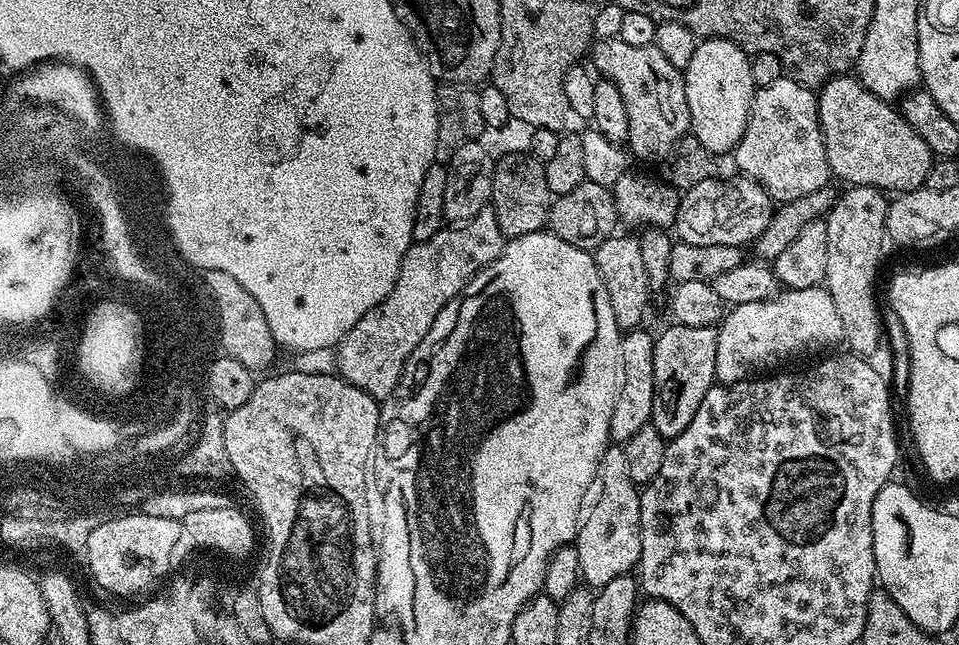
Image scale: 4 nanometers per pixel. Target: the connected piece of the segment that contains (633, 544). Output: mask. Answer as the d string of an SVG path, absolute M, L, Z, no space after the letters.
M609 446L604 452L598 473L599 488L600 497L593 508L591 505L587 509L574 541L583 583L596 590L614 578L629 575L639 565L642 554L641 489L630 478L630 466L623 447Z

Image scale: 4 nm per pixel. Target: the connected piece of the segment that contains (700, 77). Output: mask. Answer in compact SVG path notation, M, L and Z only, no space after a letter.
M715 39L700 40L694 50L694 58L690 58L690 66L682 69L686 106L690 110L690 122L692 123L691 135L696 136L698 142L702 142L702 146L706 146L706 150L710 150L713 154L731 153L746 130L748 115L752 109L752 95L757 89L754 78L750 74L751 65L749 53L741 50L737 44L729 40Z

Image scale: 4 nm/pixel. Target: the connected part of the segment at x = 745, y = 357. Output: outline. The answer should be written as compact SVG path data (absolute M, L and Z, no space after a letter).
M823 286L810 290L780 290L762 302L737 304L720 321L716 333L718 354L714 358L714 370L721 384L733 384L767 373L772 370L767 368L791 356L820 352L844 340L842 318L838 318L834 298L830 298L828 289Z

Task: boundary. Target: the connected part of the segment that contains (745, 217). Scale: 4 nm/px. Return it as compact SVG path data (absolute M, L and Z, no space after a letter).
M736 174L733 180L713 178L698 182L680 197L674 232L679 243L690 246L748 246L766 230L774 211L772 195L756 180Z

